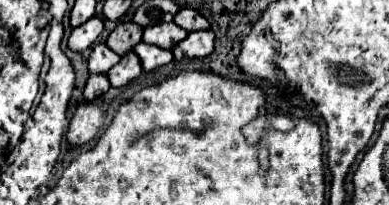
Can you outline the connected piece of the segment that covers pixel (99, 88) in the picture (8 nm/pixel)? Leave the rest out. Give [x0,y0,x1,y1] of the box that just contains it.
[83,75,109,101]

